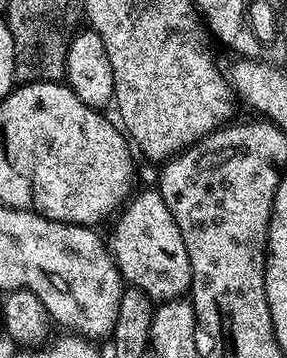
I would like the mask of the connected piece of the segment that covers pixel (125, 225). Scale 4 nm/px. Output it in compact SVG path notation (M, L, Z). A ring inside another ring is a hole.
M156 188L136 193L124 202L123 208L116 214L113 238L107 241L113 262L117 264L122 282L143 291L154 302L180 298L190 291L193 284L191 259L187 259L183 235L179 235L179 227L175 227L175 219L171 219L171 211L167 211L167 203L163 203Z

